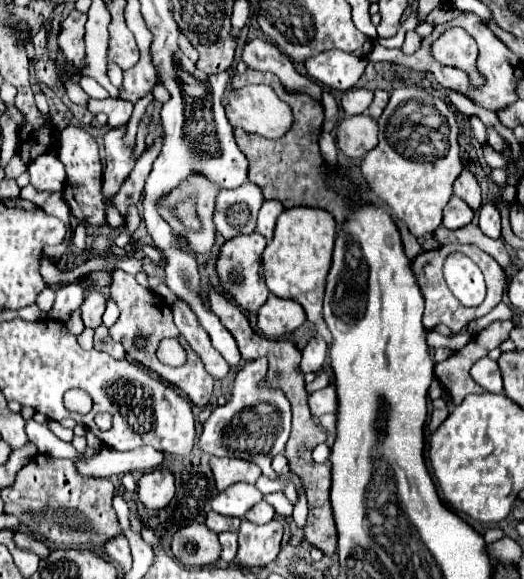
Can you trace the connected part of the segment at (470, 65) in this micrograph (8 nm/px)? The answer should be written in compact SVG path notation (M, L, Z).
M448 28L440 38L432 42L432 58L452 68L462 68L470 76L470 84L482 84L482 74L476 66L476 42L468 36L464 28Z

